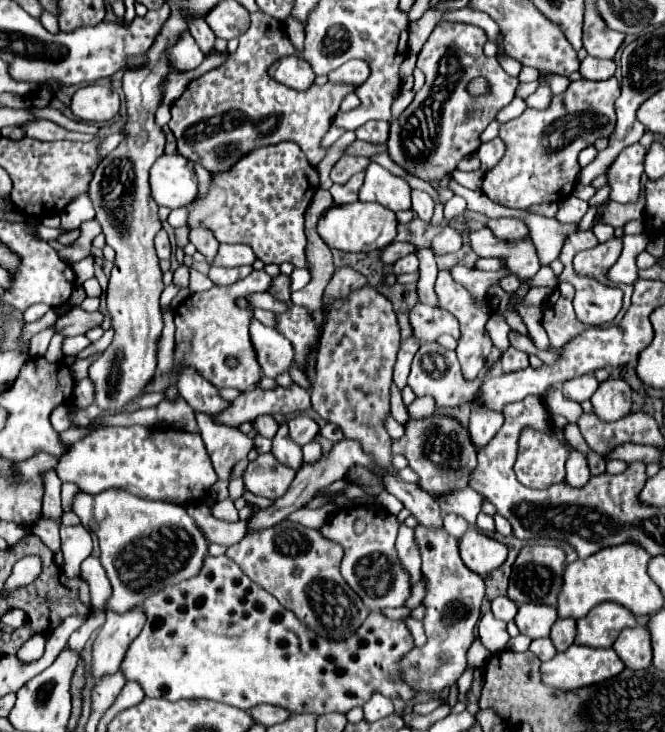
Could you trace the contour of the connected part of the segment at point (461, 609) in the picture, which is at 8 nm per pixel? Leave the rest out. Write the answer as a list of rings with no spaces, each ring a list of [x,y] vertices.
[[[418,523],[414,527],[414,541],[420,549],[422,575],[426,577],[426,595],[422,599],[426,613],[424,613],[422,625],[424,625],[428,641],[422,647],[414,647],[410,653],[406,653],[400,659],[398,675],[400,675],[402,681],[406,681],[410,687],[414,687],[414,691],[440,693],[442,689],[452,687],[466,669],[466,653],[468,653],[470,645],[474,643],[474,627],[480,619],[480,605],[482,605],[482,599],[484,599],[484,579],[480,575],[474,575],[474,571],[470,571],[462,563],[460,551],[458,551],[458,539],[450,539],[450,535],[446,533],[444,527],[430,529],[430,527],[424,527],[424,525]]]

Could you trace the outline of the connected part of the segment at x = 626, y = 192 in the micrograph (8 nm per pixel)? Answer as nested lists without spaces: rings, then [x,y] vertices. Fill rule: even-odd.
[[[640,143],[624,147],[608,167],[606,179],[610,187],[610,199],[618,203],[634,203],[640,193],[640,177],[644,171],[646,149]]]

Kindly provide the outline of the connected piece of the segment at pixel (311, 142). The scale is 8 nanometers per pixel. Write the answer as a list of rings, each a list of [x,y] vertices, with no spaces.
[[[256,11],[250,29],[240,37],[238,49],[228,53],[220,67],[190,81],[180,99],[170,105],[172,119],[168,127],[176,137],[178,153],[192,163],[200,163],[210,175],[224,173],[246,153],[280,141],[298,143],[312,165],[318,165],[328,153],[322,147],[322,137],[330,129],[340,101],[356,89],[326,83],[322,87],[312,85],[308,91],[294,91],[274,81],[268,75],[274,59],[292,54],[301,57],[282,29],[278,19]]]

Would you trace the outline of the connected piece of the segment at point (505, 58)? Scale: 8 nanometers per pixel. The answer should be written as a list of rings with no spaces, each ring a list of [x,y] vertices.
[[[500,45],[500,56],[498,57],[498,61],[506,73],[512,77],[518,77],[522,64],[509,56],[506,51],[504,51],[503,45]]]

